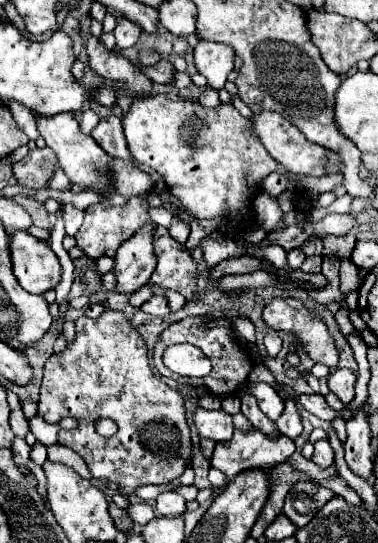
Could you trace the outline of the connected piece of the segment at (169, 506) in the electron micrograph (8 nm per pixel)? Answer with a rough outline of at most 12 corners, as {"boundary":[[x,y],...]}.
{"boundary":[[168,491],[158,495],[156,513],[176,517],[186,513],[182,495]]}

